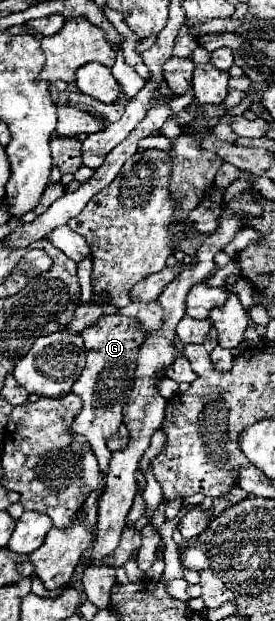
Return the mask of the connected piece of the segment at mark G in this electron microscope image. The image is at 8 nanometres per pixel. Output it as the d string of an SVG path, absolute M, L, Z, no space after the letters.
M102 314L96 324L84 328L82 338L86 340L86 352L90 352L86 360L86 368L82 376L74 382L72 392L82 400L82 410L78 412L72 430L82 434L90 444L94 456L98 458L100 474L108 474L108 462L112 452L106 448L106 442L118 432L118 426L124 418L124 404L128 402L130 388L134 386L136 372L136 352L138 340L142 340L142 330L138 320L122 316L122 314Z

